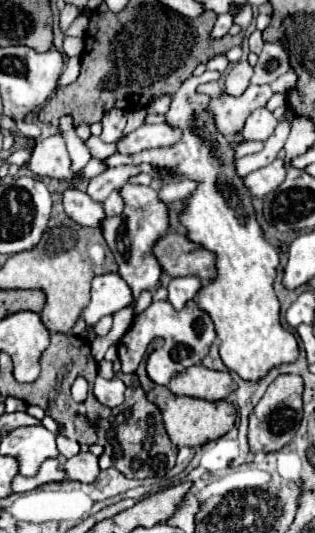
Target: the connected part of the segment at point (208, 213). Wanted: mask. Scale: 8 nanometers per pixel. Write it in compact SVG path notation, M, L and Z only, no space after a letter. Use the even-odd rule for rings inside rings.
M205 71L201 77L191 77L173 93L171 109L167 111L167 123L183 127L183 139L175 147L161 147L141 151L137 155L114 153L105 159L107 167L151 163L155 167L173 167L177 179L199 181L197 191L189 197L187 209L181 215L183 225L189 231L189 239L201 243L205 249L217 255L217 279L207 283L199 291L199 307L209 313L215 323L219 339L219 355L229 371L235 371L241 379L259 383L267 373L285 363L293 363L299 355L297 339L279 321L281 303L275 295L275 271L279 267L279 255L271 243L263 237L251 205L251 193L243 185L241 177L233 171L233 149L227 139L211 127L211 119L203 111L207 95L197 95L195 87L205 81L217 81L219 71Z

